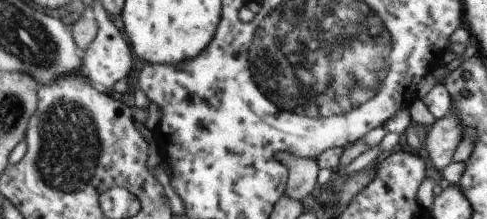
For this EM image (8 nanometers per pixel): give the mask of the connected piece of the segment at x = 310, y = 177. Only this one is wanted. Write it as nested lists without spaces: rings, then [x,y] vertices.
[[[281,151],[281,153],[277,153],[277,161],[283,163],[290,171],[285,195],[295,201],[301,201],[308,196],[317,184],[319,167],[315,163],[316,159],[299,159],[293,153]]]

